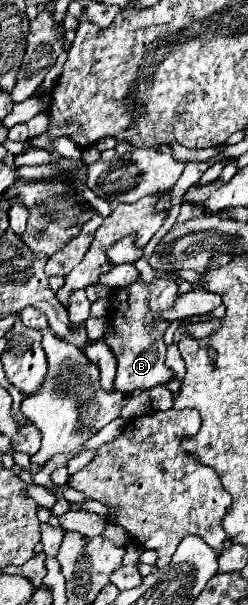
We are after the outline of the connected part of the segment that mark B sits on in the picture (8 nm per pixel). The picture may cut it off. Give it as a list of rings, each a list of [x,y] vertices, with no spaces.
[[[158,271],[156,279],[150,285],[144,285],[142,279],[136,283],[116,289],[110,297],[112,313],[110,313],[110,325],[104,335],[104,341],[110,345],[118,359],[118,371],[114,379],[114,389],[122,393],[132,393],[136,389],[150,389],[158,383],[164,383],[170,379],[172,371],[164,365],[166,357],[166,345],[162,341],[162,333],[168,325],[162,325],[160,321],[154,321],[154,313],[170,309],[174,305],[178,285],[176,279],[168,279],[166,273]]]

